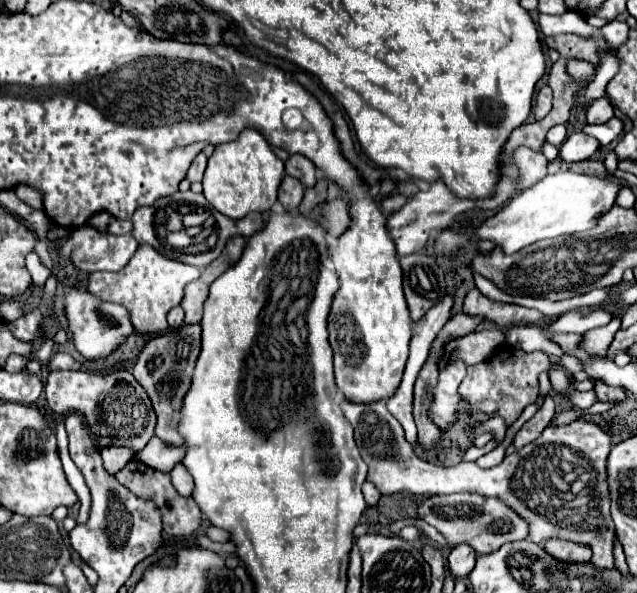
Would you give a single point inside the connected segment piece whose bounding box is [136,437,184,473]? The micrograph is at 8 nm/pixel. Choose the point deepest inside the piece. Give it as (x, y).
(157, 454)

